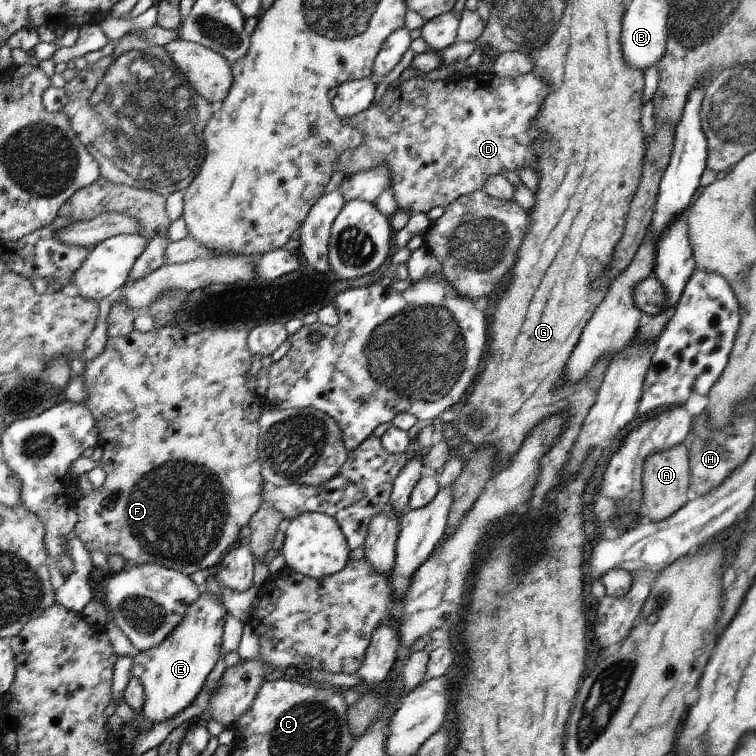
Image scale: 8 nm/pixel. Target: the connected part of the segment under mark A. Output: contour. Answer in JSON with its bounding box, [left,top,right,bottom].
[642,443,690,522]

